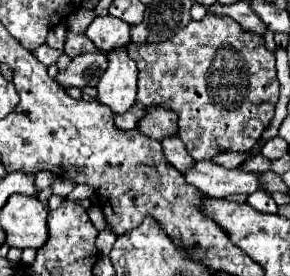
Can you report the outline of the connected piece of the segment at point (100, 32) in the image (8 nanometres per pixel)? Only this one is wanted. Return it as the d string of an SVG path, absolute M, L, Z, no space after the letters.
M96 16L86 30L86 36L100 50L114 50L130 42L130 24L116 20L114 16Z

